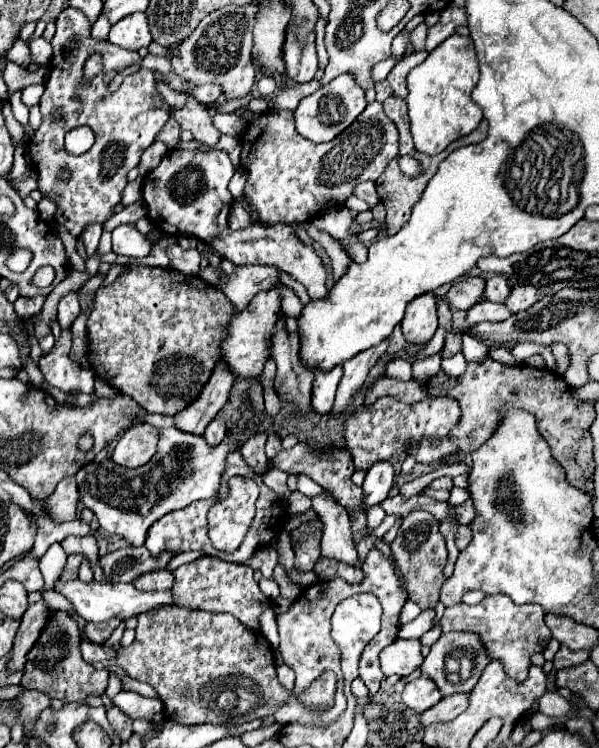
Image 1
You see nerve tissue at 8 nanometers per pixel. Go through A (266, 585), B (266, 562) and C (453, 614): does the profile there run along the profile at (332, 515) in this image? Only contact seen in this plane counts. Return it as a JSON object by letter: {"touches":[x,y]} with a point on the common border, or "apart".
{"A":"apart","B":"apart","C":"apart"}

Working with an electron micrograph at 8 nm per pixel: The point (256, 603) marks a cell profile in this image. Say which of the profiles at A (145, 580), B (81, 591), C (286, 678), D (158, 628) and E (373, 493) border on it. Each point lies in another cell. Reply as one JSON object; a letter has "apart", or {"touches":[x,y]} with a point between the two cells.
{"A":{"touches":[174,579]},"B":{"touches":[174,596]},"C":"apart","D":{"touches":[220,612]},"E":"apart"}

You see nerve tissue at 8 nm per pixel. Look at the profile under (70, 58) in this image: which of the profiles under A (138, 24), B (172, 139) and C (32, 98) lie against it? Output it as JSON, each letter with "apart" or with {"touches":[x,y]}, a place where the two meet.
{"A":{"touches":[121,47]},"B":{"touches":[161,128]},"C":{"touches":[42,94]}}

